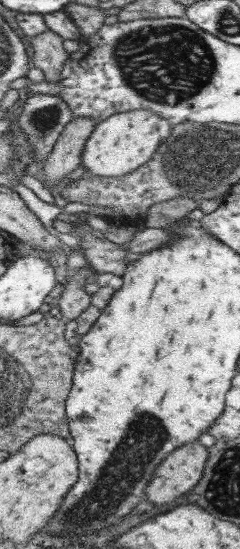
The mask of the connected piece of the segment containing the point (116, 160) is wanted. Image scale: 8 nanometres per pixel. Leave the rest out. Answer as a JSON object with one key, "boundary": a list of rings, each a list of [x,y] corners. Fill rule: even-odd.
{"boundary":[[[150,110],[120,112],[100,122],[91,133],[82,156],[82,166],[86,173],[118,179],[125,177],[148,164],[157,150],[171,136],[172,124]]]}

